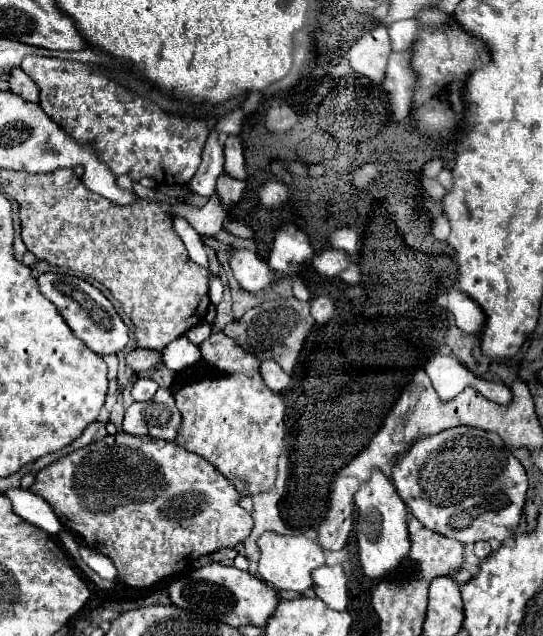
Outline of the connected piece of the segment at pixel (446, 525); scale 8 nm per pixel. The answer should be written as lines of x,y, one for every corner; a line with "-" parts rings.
467,426
451,428
435,436
417,440
411,446
409,454
393,468
393,482
397,494
403,498
415,518
419,518
427,528
447,538
455,538
463,544
475,544
479,540
491,538
499,542
507,540
519,524
527,492
525,470
521,462
511,454
511,450
503,446
503,440
493,432

